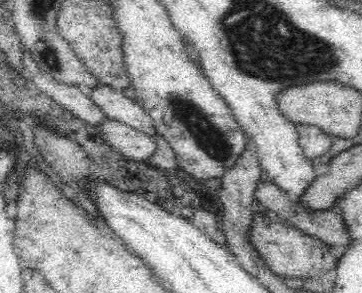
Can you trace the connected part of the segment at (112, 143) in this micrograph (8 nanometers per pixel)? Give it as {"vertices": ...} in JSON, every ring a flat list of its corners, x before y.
{"vertices":[[105,119,95,128,113,150,131,160,146,160,155,150,155,140,119,121]]}

